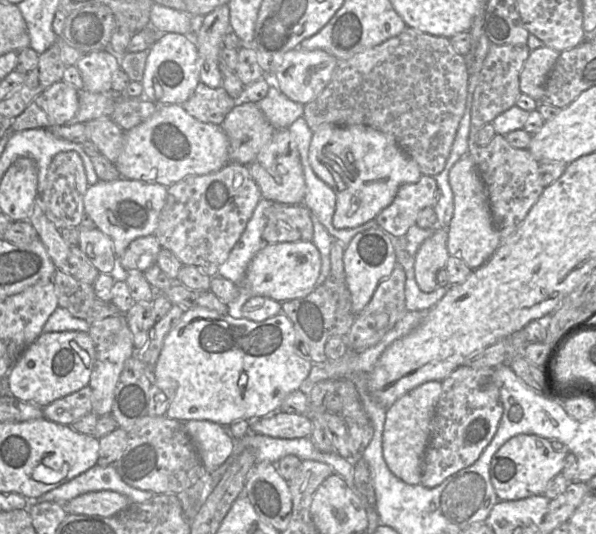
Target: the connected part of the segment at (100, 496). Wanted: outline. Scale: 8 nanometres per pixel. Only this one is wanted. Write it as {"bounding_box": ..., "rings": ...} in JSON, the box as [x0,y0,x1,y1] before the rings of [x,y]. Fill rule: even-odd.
{"bounding_box":[64,490,132,517],"rings":[[[110,490],[88,492],[64,504],[68,514],[110,517],[132,504],[123,494]]]}

